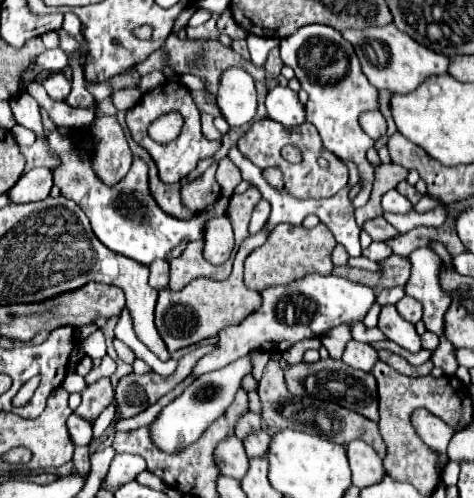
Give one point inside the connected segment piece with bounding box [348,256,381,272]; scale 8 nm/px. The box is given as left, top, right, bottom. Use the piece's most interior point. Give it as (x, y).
(361, 261)

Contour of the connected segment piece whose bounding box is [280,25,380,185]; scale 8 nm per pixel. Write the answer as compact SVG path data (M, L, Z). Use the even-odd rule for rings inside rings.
M306 25L300 31L292 33L290 37L280 41L280 57L286 65L290 65L300 81L302 89L308 93L306 103L306 119L318 129L322 143L328 151L332 151L342 161L352 161L358 167L360 183L372 185L374 169L366 159L366 151L374 147L374 141L362 131L358 119L366 111L380 111L378 103L378 89L374 89L354 53L352 43L342 39L340 31L328 25ZM344 61L346 73L338 73L334 77L334 65Z

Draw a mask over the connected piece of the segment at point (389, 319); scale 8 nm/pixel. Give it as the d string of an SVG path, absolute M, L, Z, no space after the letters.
M386 305L380 311L380 319L378 319L378 329L394 343L398 343L400 347L408 349L410 353L418 353L422 349L420 345L420 335L416 333L414 325L406 323L394 305Z

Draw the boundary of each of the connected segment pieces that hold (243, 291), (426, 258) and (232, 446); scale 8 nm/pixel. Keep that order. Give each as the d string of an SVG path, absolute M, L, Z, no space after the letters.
M260 231L258 235L250 235L238 249L236 259L234 259L234 269L226 281L192 281L188 283L182 291L174 293L170 289L164 289L158 293L158 303L156 303L156 329L160 337L164 339L168 351L176 351L194 343L200 343L202 339L218 335L218 331L240 323L246 315L252 315L258 311L262 297L260 293L254 293L246 289L242 281L242 265L244 259L260 245L266 241L266 233Z
M420 247L408 255L412 271L410 279L404 285L404 291L408 297L414 297L422 303L424 317L428 331L434 331L440 335L440 343L444 343L442 327L444 327L444 313L450 305L450 295L442 291L438 283L438 271L442 265L442 259L428 247Z
M228 437L218 445L216 459L220 463L222 475L238 479L238 481L242 481L242 475L246 475L246 467L250 467L244 445L236 437Z

